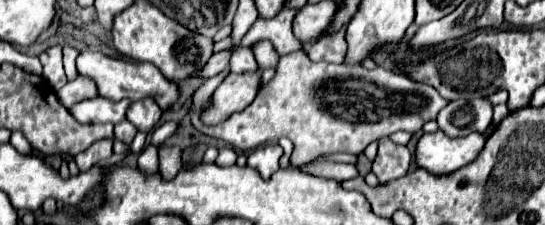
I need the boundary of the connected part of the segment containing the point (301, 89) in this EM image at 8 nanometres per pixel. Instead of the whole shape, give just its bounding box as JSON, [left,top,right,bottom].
[192,50,448,164]

